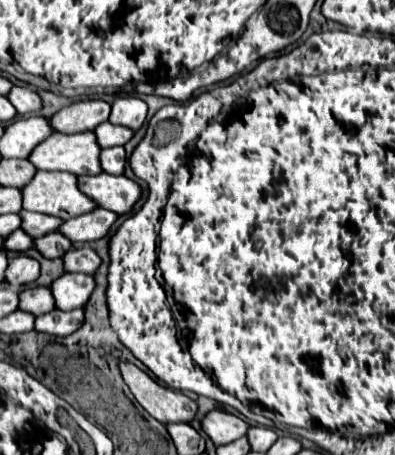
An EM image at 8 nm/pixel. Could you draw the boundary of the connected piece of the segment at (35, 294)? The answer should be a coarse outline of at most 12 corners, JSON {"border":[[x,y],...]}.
{"border":[[28,287],[18,309],[34,317],[54,309],[48,287]]}

